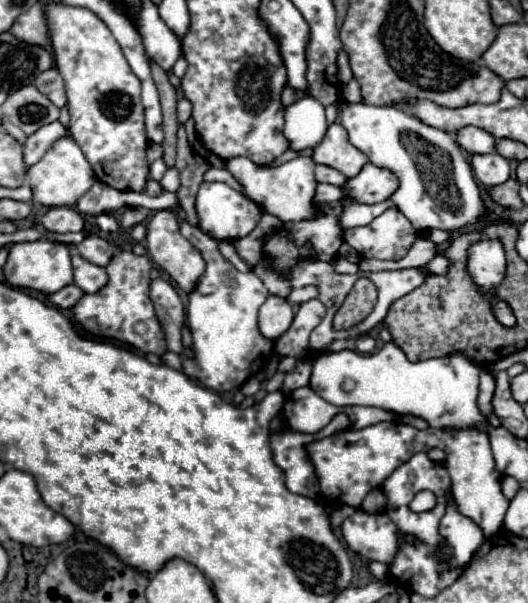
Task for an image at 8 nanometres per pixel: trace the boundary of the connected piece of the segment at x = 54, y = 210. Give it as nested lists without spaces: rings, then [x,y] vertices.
[[[51,207],[43,219],[43,227],[53,233],[71,233],[71,231],[81,231],[85,225],[83,215],[73,209],[73,207]]]

